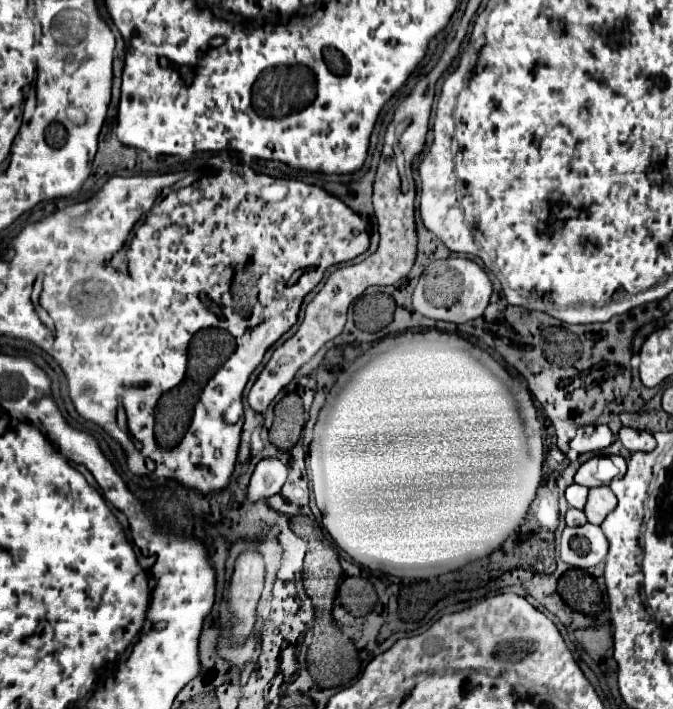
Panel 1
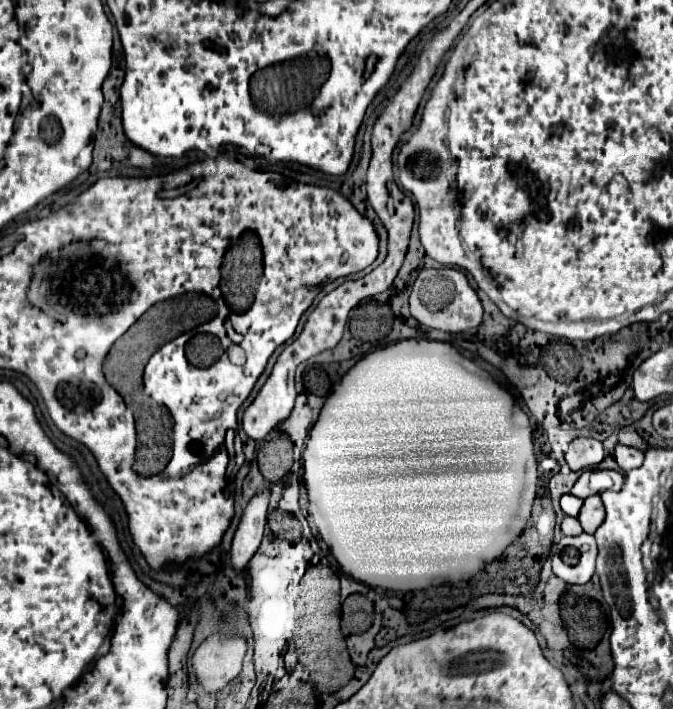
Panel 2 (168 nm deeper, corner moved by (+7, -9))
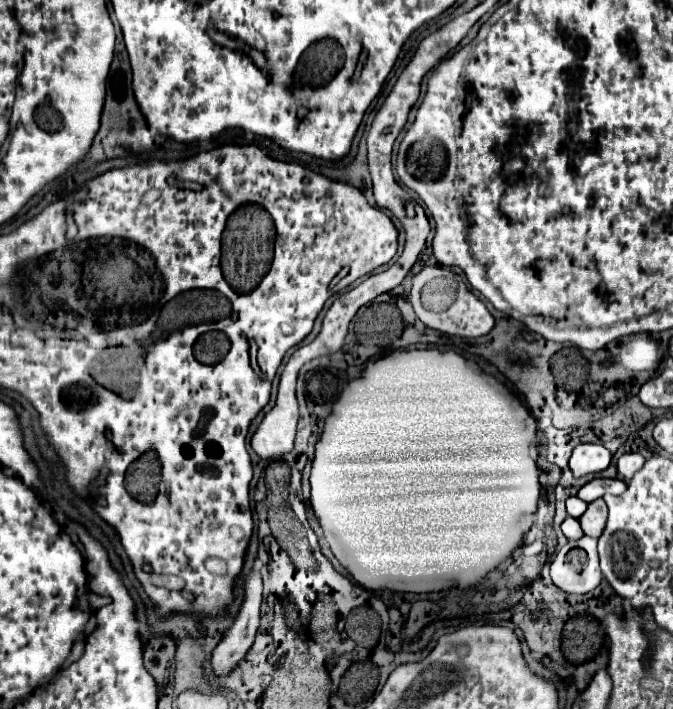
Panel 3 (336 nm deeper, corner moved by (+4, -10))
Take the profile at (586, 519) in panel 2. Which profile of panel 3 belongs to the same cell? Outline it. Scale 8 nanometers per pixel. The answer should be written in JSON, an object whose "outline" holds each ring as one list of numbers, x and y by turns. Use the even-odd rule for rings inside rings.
{"outline":[[602,498,594,500,588,504,588,510,580,516,580,526,584,530,586,536,592,536,592,538,598,538,606,526,606,502]]}

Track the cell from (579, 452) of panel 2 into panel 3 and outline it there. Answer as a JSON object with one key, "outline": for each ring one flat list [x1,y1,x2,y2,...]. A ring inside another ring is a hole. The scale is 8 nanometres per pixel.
{"outline":[[578,444,570,456,570,470,576,478,584,474,596,474,608,468,612,452,600,444]]}

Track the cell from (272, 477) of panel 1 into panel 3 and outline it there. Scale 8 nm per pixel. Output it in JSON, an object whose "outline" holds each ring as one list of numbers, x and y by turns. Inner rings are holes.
{"outline":[[250,570,244,576,244,602,232,626,224,632,210,660,212,672,216,676,228,674,252,646,260,620,260,602,262,602,262,578,258,570]]}

